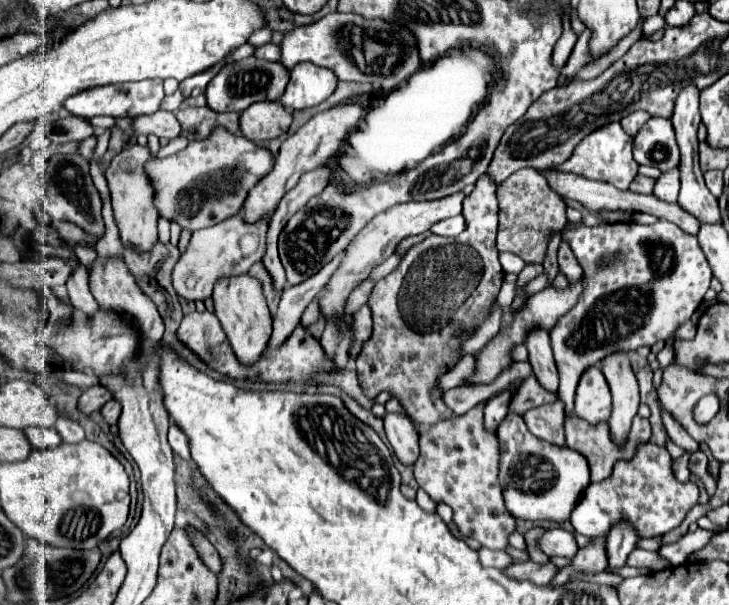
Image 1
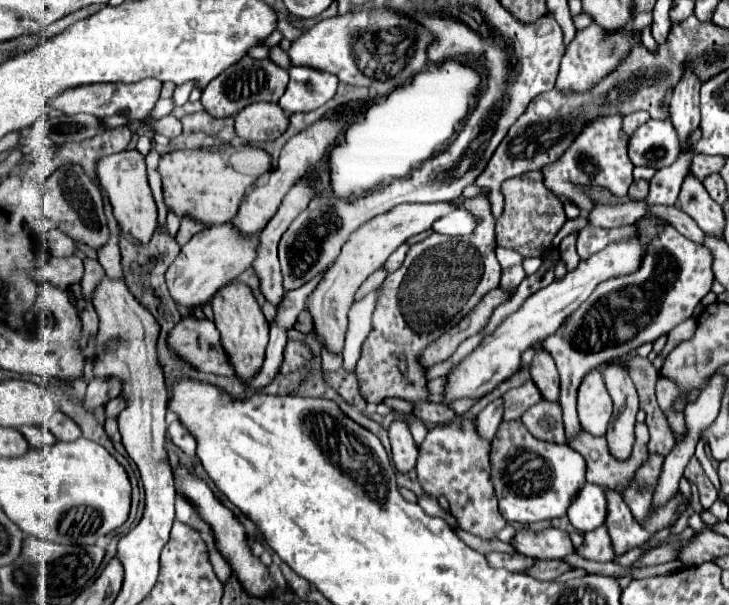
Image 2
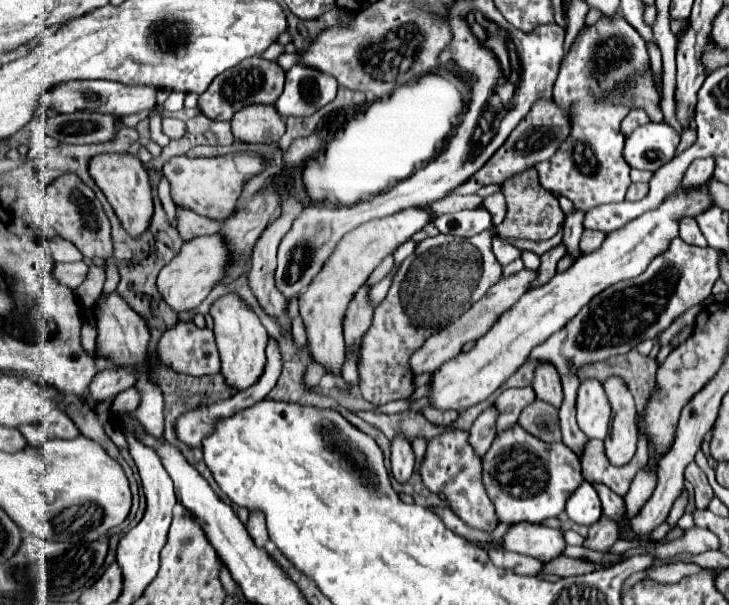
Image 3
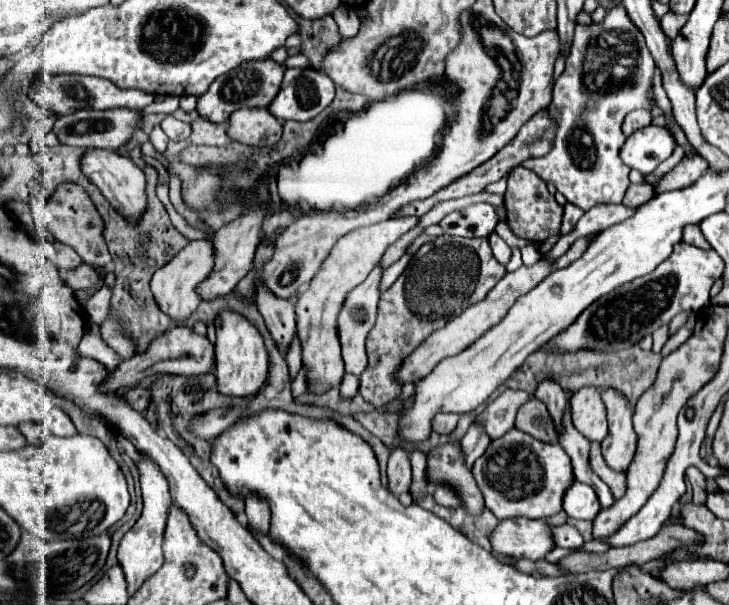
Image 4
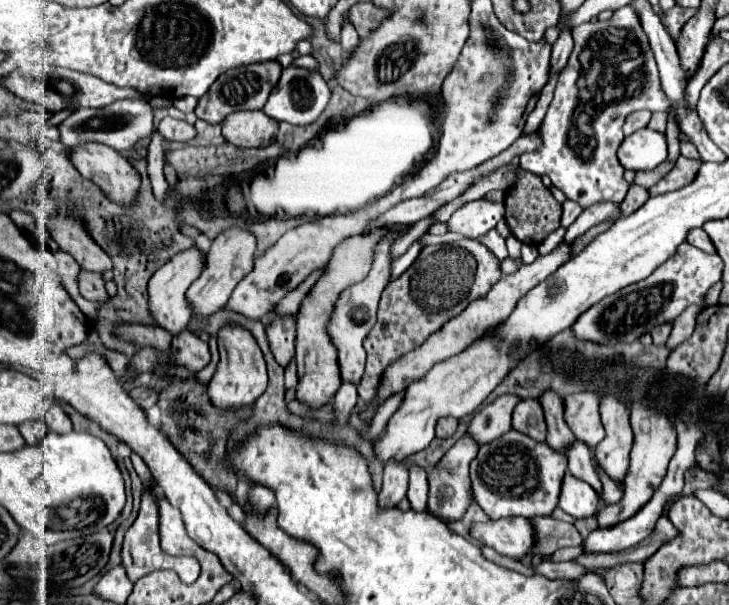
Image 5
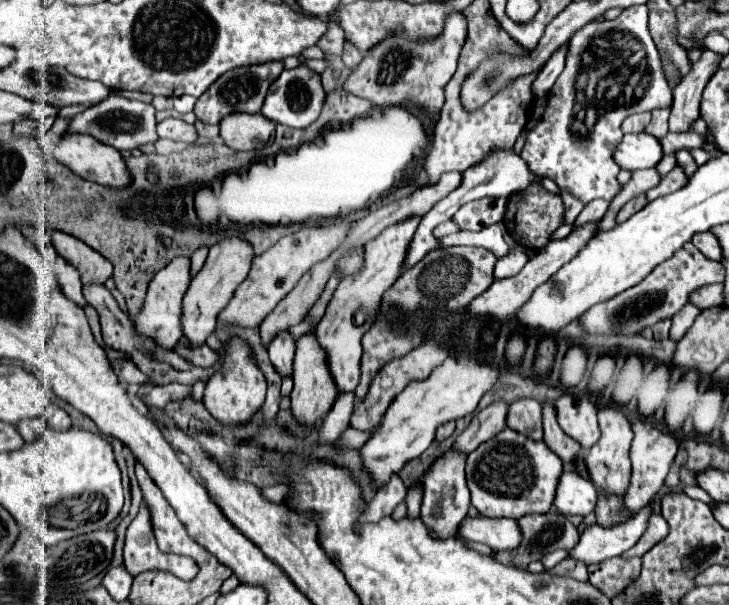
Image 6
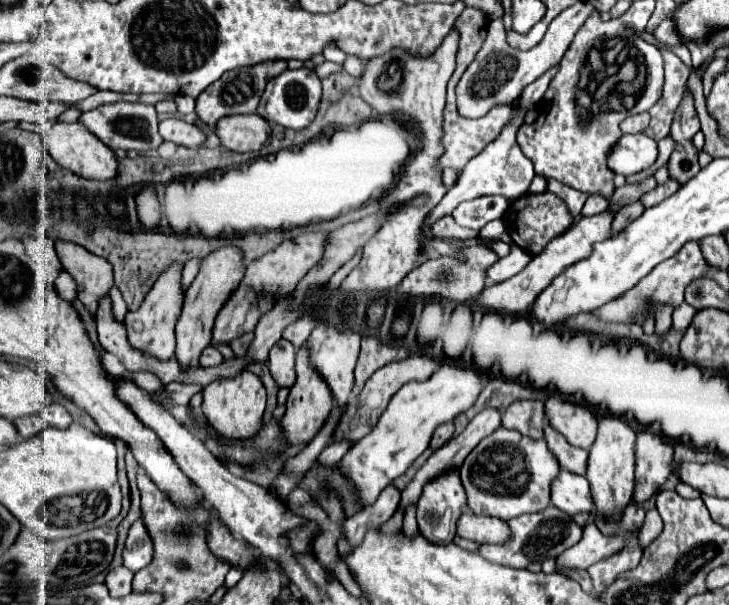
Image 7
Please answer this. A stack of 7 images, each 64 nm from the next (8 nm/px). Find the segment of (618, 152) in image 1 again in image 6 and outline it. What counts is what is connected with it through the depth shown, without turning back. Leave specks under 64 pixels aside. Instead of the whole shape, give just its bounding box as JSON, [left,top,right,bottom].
[520,4,672,204]

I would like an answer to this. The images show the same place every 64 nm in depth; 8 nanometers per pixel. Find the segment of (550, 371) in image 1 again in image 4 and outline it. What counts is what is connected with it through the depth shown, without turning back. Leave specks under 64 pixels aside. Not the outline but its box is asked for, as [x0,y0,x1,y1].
[534,378,566,430]

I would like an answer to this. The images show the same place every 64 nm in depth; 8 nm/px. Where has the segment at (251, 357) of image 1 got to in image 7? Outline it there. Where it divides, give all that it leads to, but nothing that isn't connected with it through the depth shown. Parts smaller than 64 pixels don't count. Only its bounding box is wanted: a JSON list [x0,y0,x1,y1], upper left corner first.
[202,370,266,438]

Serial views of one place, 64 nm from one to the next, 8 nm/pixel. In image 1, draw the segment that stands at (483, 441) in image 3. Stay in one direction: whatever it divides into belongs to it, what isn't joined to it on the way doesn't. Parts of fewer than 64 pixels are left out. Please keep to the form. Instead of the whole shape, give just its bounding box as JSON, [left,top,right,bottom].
[484,390,512,430]

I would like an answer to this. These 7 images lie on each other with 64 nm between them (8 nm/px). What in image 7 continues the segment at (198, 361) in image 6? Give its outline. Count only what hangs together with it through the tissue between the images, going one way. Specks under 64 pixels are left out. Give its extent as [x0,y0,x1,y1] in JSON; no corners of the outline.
[200,346,222,366]

